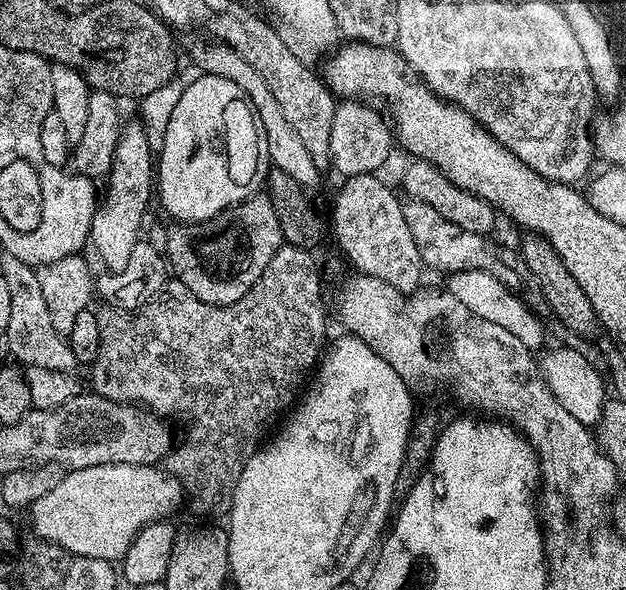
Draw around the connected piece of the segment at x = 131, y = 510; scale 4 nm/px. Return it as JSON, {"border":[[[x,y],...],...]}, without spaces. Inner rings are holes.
{"border":[[[98,464],[94,468],[67,471],[42,496],[34,500],[30,507],[32,513],[32,530],[37,539],[51,545],[58,546],[66,551],[69,556],[78,558],[93,558],[106,560],[113,564],[119,563],[130,548],[140,530],[146,528],[151,522],[167,519],[180,506],[180,501],[185,501],[184,487],[177,478],[173,478],[167,469],[159,465],[135,466],[134,464]]]}

